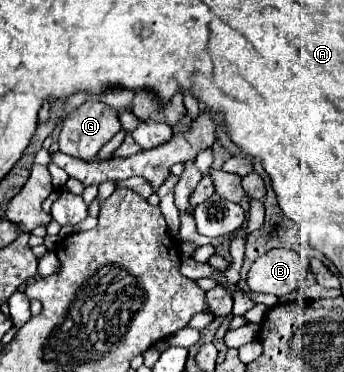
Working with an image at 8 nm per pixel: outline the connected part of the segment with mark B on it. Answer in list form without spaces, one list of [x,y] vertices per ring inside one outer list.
[[[269,250],[257,258],[247,274],[247,284],[253,292],[287,296],[305,288],[309,260],[293,250]]]

